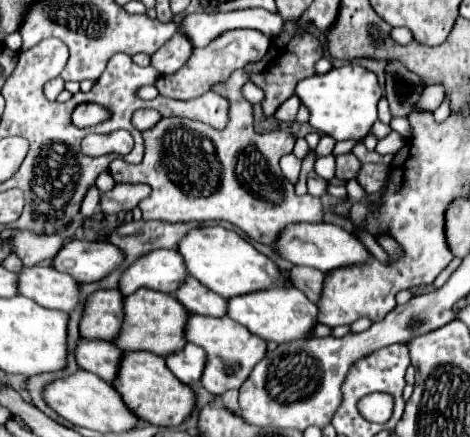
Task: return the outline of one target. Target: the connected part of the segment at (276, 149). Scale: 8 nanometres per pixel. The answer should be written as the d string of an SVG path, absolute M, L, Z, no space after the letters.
M236 70L222 84L214 84L212 92L220 94L228 100L228 122L222 130L212 128L210 124L196 122L190 118L162 118L156 126L142 132L146 152L140 164L128 164L120 158L112 160L108 166L114 182L130 182L130 184L148 184L152 194L140 202L140 210L144 220L168 220L168 222L204 222L204 220L226 220L246 232L252 240L260 244L272 244L276 234L292 222L322 222L322 204L316 196L296 196L294 186L282 176L278 160L284 154L290 154L296 136L290 132L268 132L256 134L252 120L252 106L242 98L242 86L248 82L246 70Z

